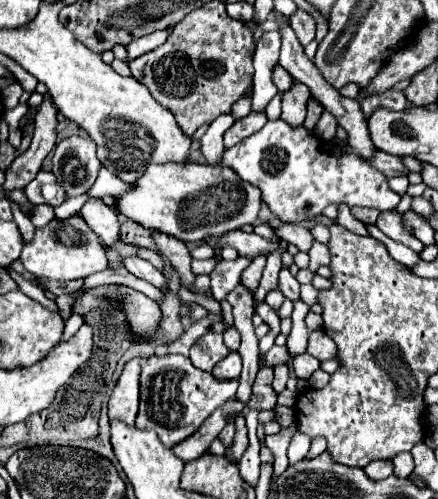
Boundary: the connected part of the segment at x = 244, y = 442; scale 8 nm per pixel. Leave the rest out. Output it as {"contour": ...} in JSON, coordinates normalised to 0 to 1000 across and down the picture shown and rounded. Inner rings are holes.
{"contour":[[[548,828],[548,832],[539,836],[539,872],[534,872],[530,892],[516,900],[516,912],[521,912],[534,928],[543,928],[543,924],[553,920],[553,912],[562,908],[562,900],[566,900],[566,864],[562,864],[557,832]]]}

